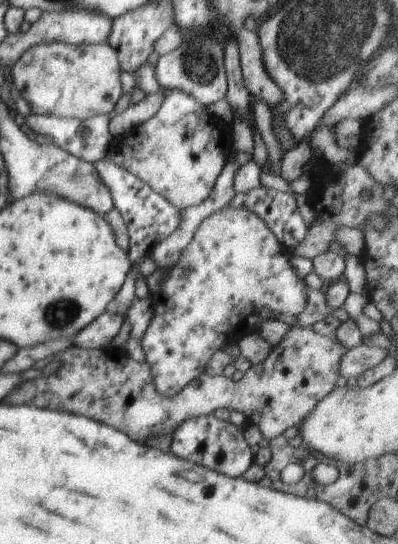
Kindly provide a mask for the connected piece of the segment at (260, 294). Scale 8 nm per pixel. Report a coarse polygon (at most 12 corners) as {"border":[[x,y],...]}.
{"border":[[247,208],[201,221],[140,341],[177,395],[306,284]]}

